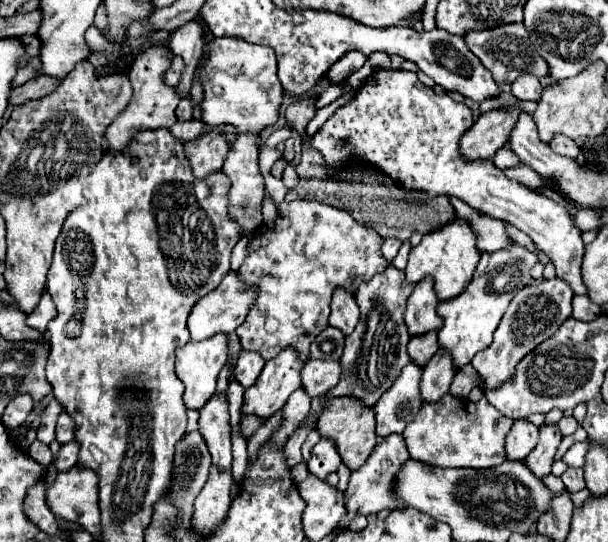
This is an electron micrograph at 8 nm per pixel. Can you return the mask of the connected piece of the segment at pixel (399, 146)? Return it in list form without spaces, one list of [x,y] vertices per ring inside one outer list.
[[[377,69],[357,89],[357,97],[351,103],[339,107],[327,119],[327,123],[313,135],[313,147],[325,155],[327,165],[331,169],[335,169],[341,163],[347,163],[349,159],[365,161],[375,165],[389,177],[393,177],[395,183],[405,185],[405,189],[417,189],[429,195],[455,195],[463,199],[465,203],[469,203],[479,213],[513,223],[517,229],[527,233],[537,245],[537,249],[541,249],[555,263],[557,277],[567,281],[575,295],[585,295],[587,287],[581,277],[585,247],[583,247],[581,233],[575,227],[573,215],[569,215],[565,207],[553,203],[551,199],[539,195],[537,191],[531,191],[525,185],[509,179],[491,159],[477,159],[477,161],[465,159],[461,155],[459,143],[461,143],[461,137],[473,127],[473,123],[475,121],[473,121],[471,109],[465,103],[457,103],[447,95],[437,95],[431,87],[423,85],[415,73],[401,71],[401,69],[399,71]]]

